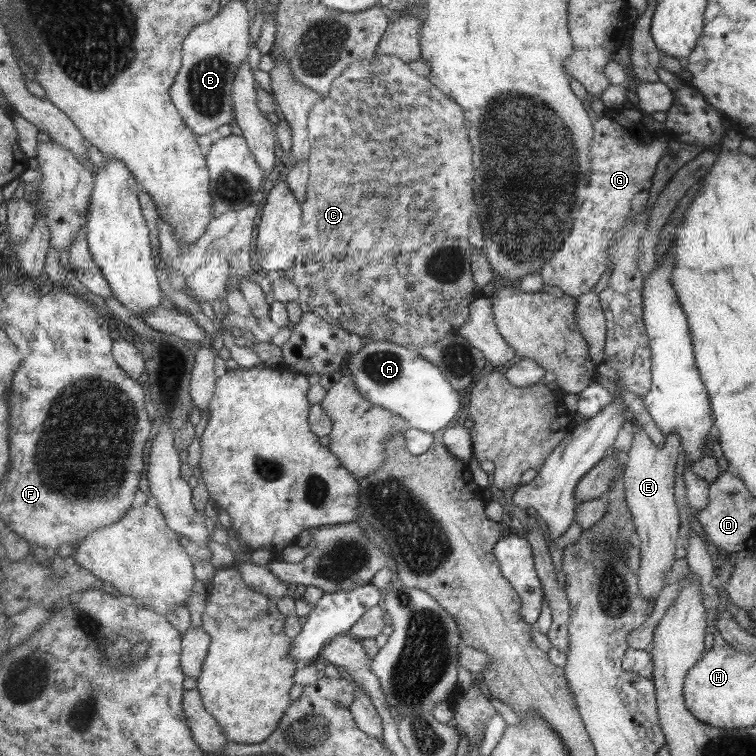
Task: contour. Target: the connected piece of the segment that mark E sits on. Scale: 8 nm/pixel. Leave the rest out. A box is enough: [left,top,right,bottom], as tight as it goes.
[621,425,679,599]

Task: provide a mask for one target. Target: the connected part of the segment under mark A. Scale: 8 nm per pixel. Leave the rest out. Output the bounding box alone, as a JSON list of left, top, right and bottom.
[346,341,461,434]

